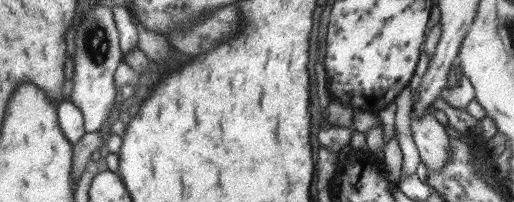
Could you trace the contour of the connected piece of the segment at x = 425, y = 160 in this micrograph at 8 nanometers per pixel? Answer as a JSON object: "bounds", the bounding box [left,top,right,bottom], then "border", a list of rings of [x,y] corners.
{"bounds":[409,111,449,170],"border":[[[409,111],[411,136],[418,149],[419,161],[427,170],[440,170],[449,156],[449,132],[431,112],[417,117]]]}

